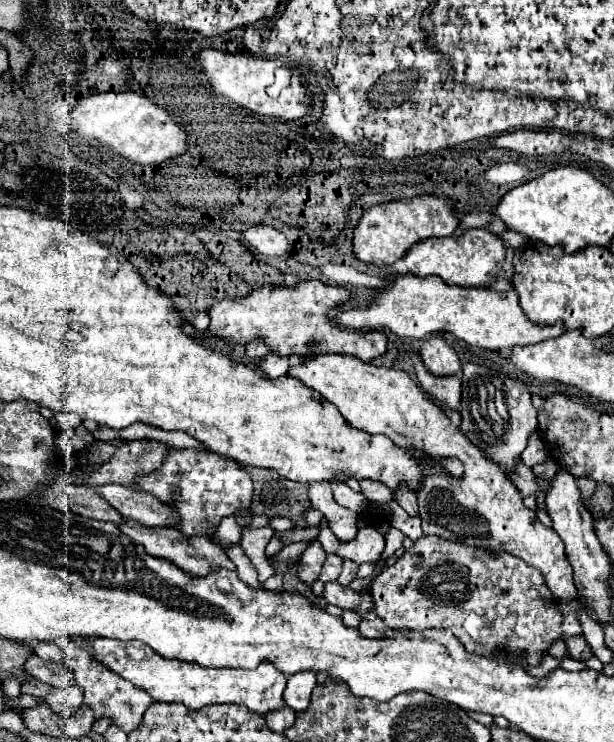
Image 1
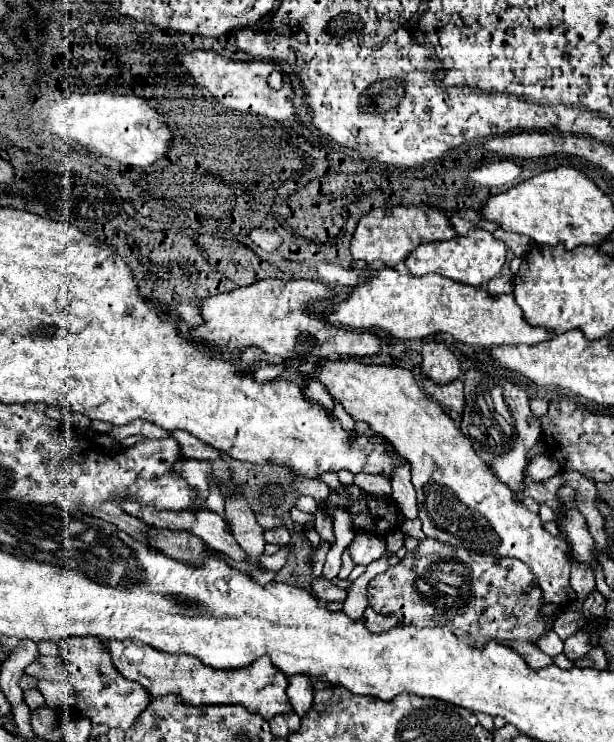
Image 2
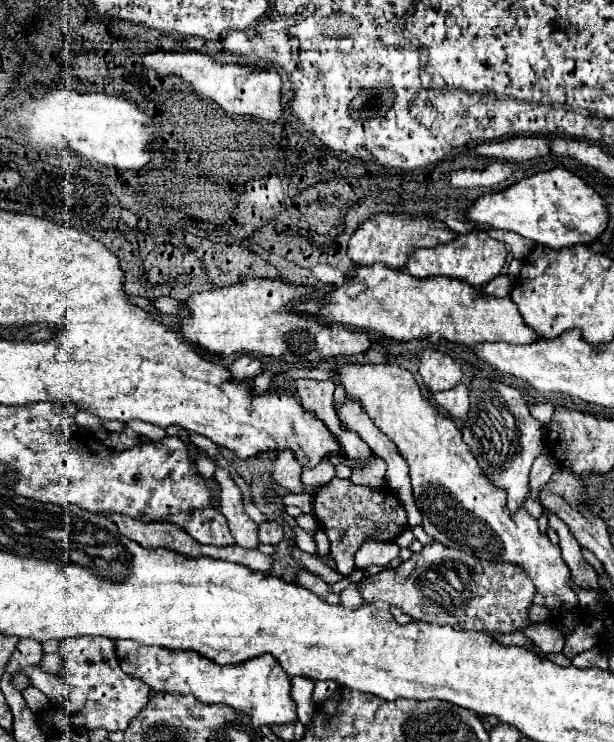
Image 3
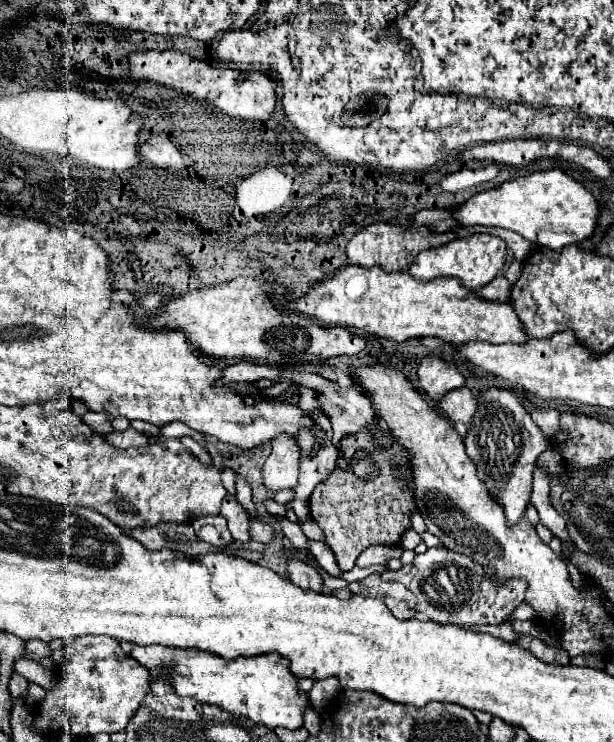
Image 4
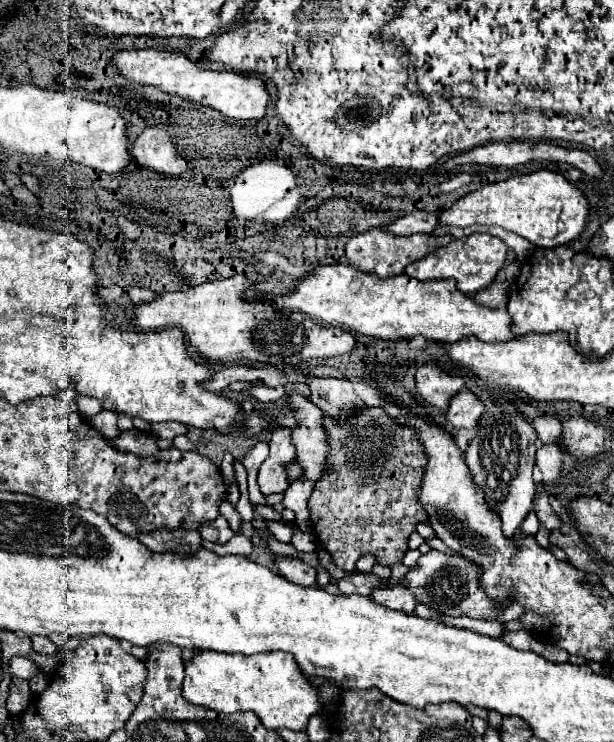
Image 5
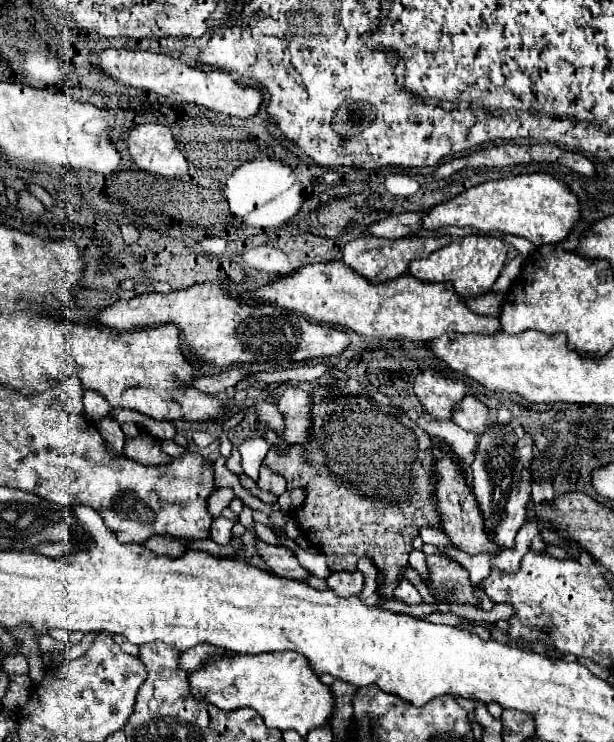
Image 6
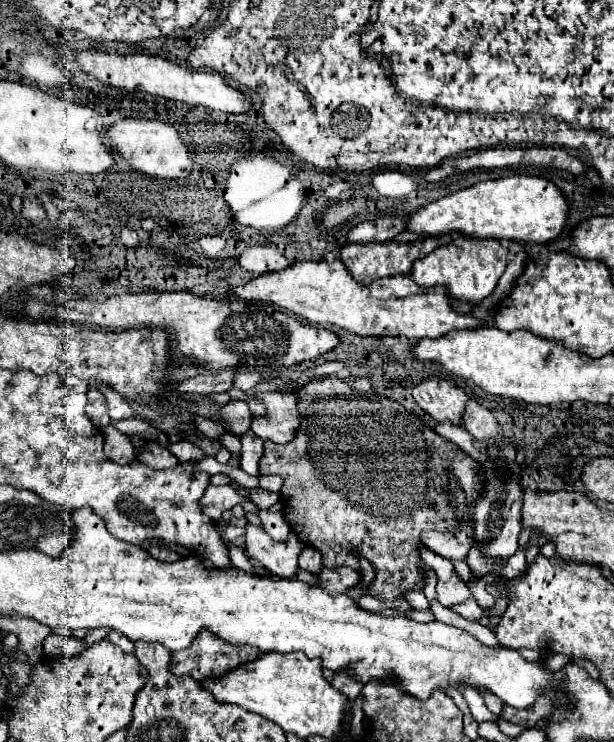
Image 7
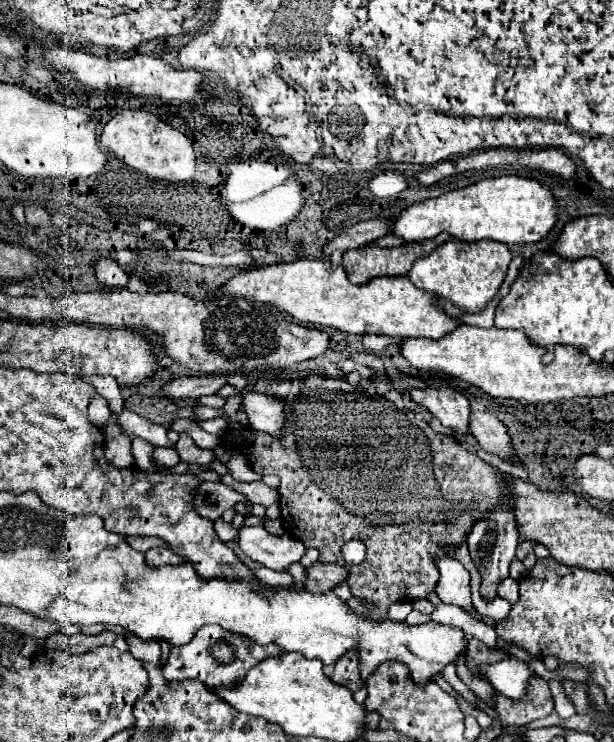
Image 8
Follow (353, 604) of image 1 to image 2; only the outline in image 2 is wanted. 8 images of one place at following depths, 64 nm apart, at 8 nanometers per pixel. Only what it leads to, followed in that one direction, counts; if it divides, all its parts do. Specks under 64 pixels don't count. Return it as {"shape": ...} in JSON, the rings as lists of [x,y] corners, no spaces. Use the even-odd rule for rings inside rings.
{"shape":[[[314,578],[312,580],[312,592],[320,598],[320,600],[326,600],[326,602],[342,602],[346,598],[346,590],[334,586],[330,580],[326,578]]]}

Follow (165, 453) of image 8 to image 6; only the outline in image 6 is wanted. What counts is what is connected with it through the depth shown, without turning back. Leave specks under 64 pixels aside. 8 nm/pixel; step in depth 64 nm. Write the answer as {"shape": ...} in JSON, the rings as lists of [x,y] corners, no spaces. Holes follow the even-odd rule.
{"shape":[[[138,434],[136,438],[126,440],[126,456],[130,456],[136,462],[142,462],[142,464],[172,462],[172,458],[162,452],[158,440],[150,434]]]}

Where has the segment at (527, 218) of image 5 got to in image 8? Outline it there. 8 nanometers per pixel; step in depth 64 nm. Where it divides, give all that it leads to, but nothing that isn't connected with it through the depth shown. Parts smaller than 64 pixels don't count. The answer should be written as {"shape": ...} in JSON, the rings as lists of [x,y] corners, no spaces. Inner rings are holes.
{"shape":[[[500,176],[500,178],[488,178],[480,180],[472,186],[452,190],[448,194],[442,194],[438,198],[414,202],[412,206],[406,206],[398,218],[392,220],[390,234],[396,238],[402,238],[404,242],[418,242],[424,238],[436,238],[440,232],[448,232],[456,240],[496,240],[506,246],[524,246],[530,242],[538,242],[544,238],[556,222],[556,200],[552,192],[542,186],[540,182],[532,178],[520,178],[520,176]]]}

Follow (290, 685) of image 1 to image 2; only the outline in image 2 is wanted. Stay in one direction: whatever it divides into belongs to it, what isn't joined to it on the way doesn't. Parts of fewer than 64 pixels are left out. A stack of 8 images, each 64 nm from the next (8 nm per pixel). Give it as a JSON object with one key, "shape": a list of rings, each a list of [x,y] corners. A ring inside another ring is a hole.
{"shape":[[[296,674],[288,678],[287,696],[293,711],[301,718],[305,716],[313,703],[313,680],[304,674]]]}

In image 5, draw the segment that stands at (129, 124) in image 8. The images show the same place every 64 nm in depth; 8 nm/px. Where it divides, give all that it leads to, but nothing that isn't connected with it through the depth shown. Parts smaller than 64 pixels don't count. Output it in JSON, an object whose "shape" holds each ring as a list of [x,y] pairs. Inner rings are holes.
{"shape":[[[144,128],[142,134],[136,136],[132,144],[132,156],[140,166],[158,170],[158,172],[182,172],[184,170],[184,158],[176,152],[170,136],[162,128]]]}

